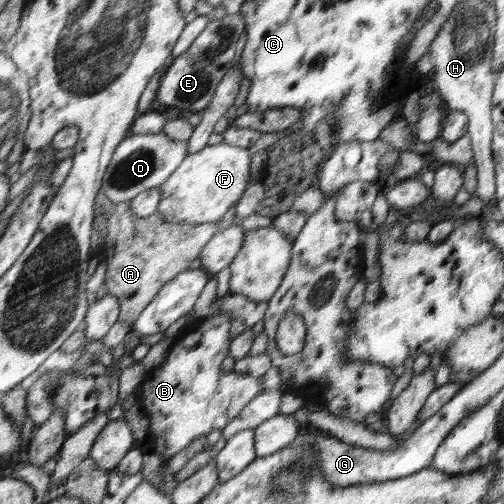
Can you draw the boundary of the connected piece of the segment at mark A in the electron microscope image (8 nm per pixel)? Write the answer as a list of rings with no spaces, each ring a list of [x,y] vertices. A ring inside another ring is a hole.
[[[102,194],[98,206],[104,208],[108,218],[108,237],[105,239],[105,255],[108,267],[107,284],[110,293],[120,299],[123,307],[119,321],[133,327],[159,292],[179,274],[187,271],[190,264],[200,258],[211,241],[222,231],[220,222],[201,225],[168,223],[163,217],[137,218],[132,201],[116,205]]]

